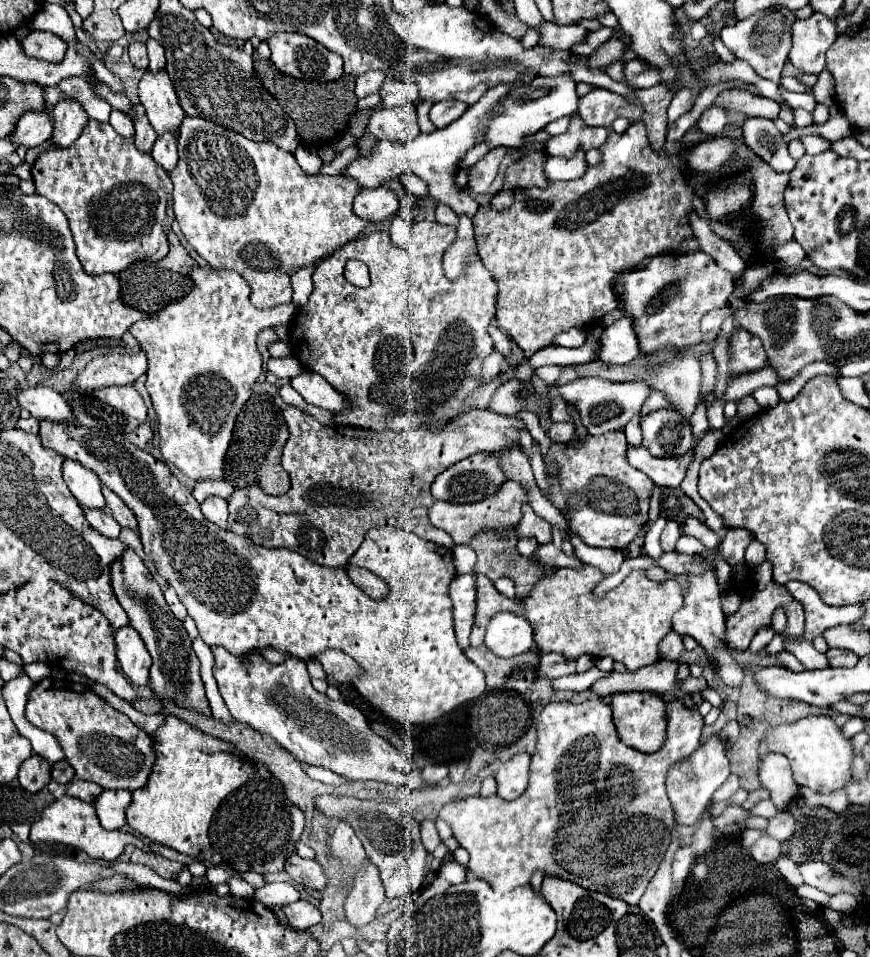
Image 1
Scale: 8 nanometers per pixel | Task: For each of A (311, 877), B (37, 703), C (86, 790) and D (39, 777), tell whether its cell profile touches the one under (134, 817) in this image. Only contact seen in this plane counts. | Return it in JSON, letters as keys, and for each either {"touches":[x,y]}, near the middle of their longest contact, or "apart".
{"A":{"touches":[284,859]},"B":{"touches":[151,766]},"C":"apart","D":"apart"}

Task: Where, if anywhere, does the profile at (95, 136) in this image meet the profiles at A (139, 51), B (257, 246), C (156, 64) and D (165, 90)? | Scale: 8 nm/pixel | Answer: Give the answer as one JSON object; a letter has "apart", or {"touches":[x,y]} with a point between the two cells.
{"A":"apart","B":{"touches":[171,194]},"C":"apart","D":"apart"}

